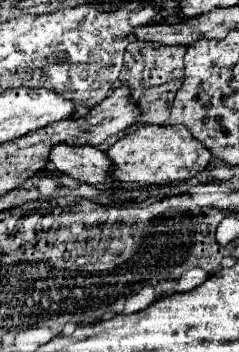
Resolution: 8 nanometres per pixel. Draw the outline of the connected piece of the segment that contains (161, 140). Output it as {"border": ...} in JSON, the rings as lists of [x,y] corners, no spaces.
{"border":[[[139,125],[137,131],[127,133],[107,151],[111,159],[111,175],[121,183],[139,183],[139,185],[163,185],[181,179],[189,179],[203,171],[211,161],[209,149],[191,137],[189,129],[183,125]]]}

